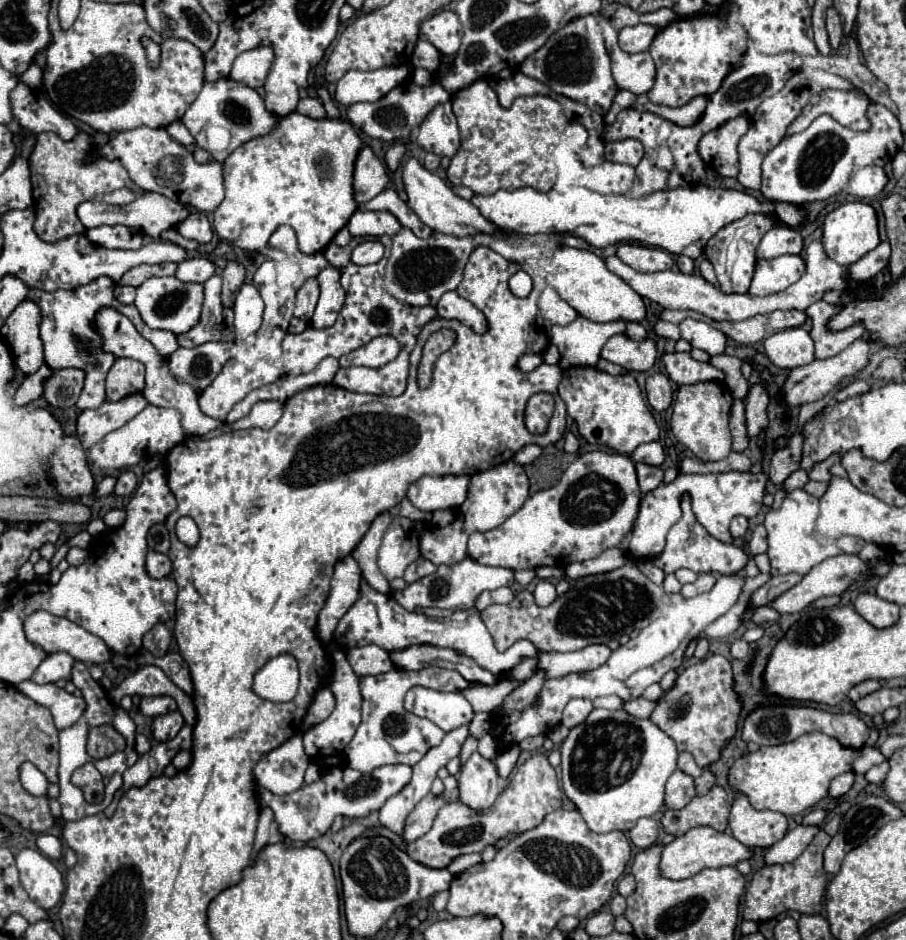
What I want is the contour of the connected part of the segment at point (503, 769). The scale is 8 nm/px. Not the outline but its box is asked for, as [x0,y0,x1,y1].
[494,745,520,777]

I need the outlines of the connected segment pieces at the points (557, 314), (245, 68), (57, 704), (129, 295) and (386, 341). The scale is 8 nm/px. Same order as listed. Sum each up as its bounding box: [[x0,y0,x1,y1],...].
[[538,287,578,325],[230,47,274,89],[16,681,86,731],[116,285,136,303],[340,335,400,367]]

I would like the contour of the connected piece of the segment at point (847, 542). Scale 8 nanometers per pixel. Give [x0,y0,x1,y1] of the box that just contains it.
[764,489,864,575]

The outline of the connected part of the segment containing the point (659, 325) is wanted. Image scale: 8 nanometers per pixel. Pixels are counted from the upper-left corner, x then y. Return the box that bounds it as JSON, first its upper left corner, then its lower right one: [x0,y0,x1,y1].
[654,319,680,341]

